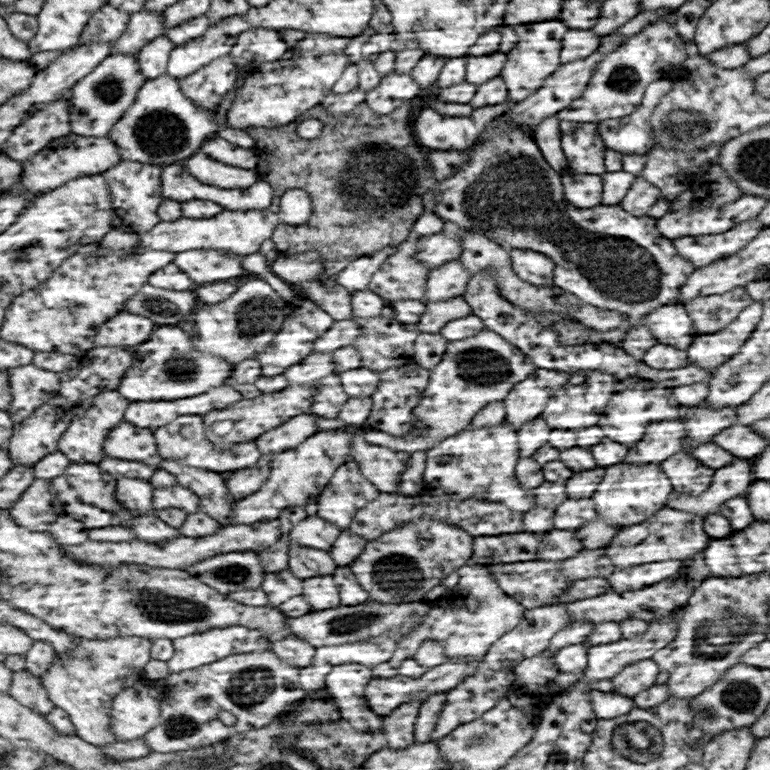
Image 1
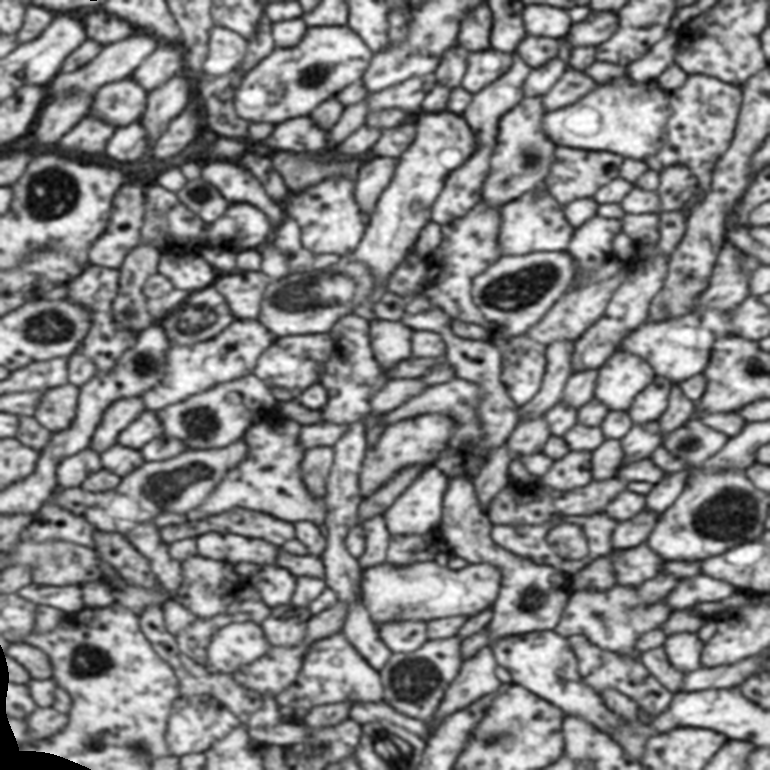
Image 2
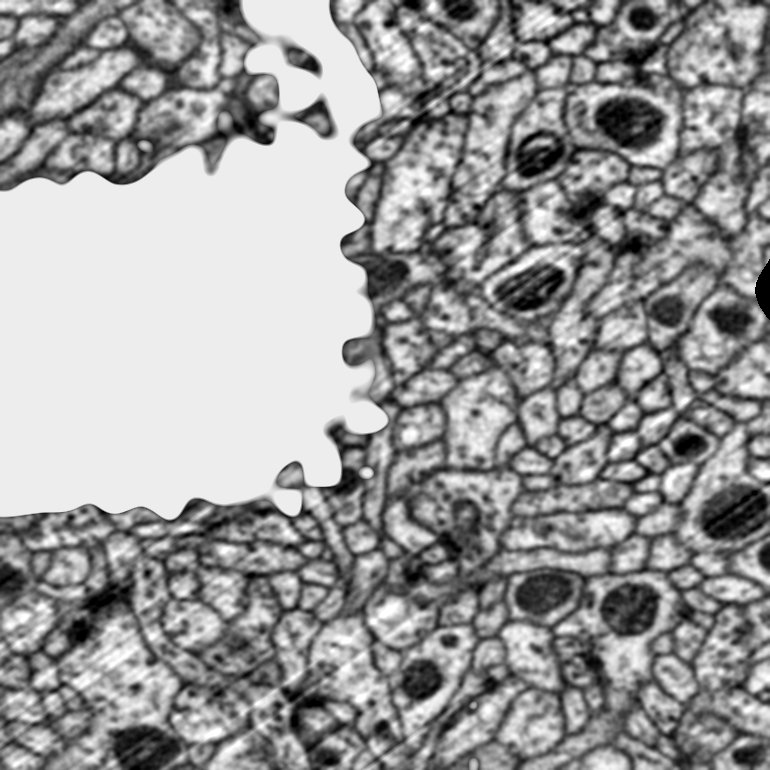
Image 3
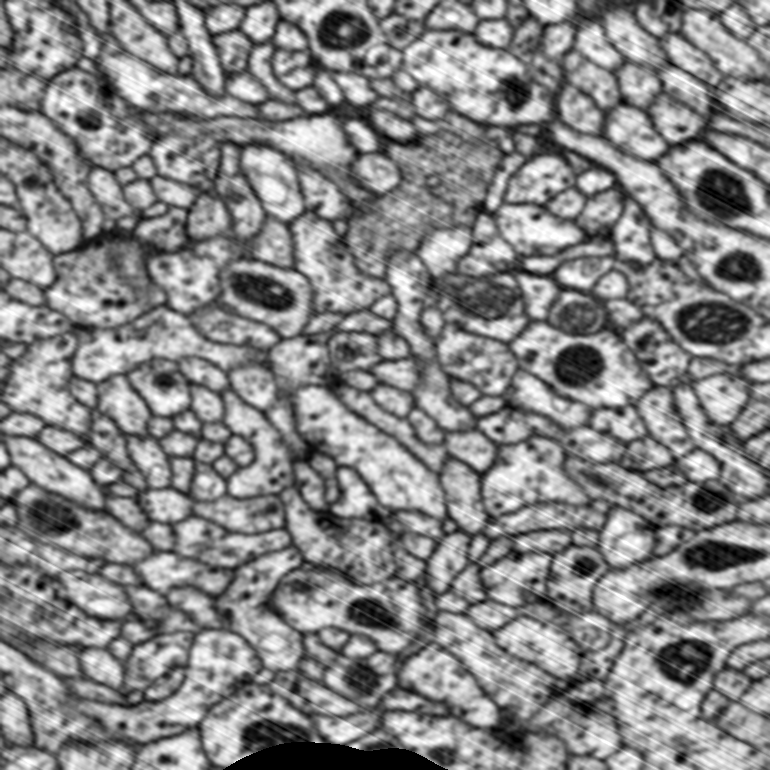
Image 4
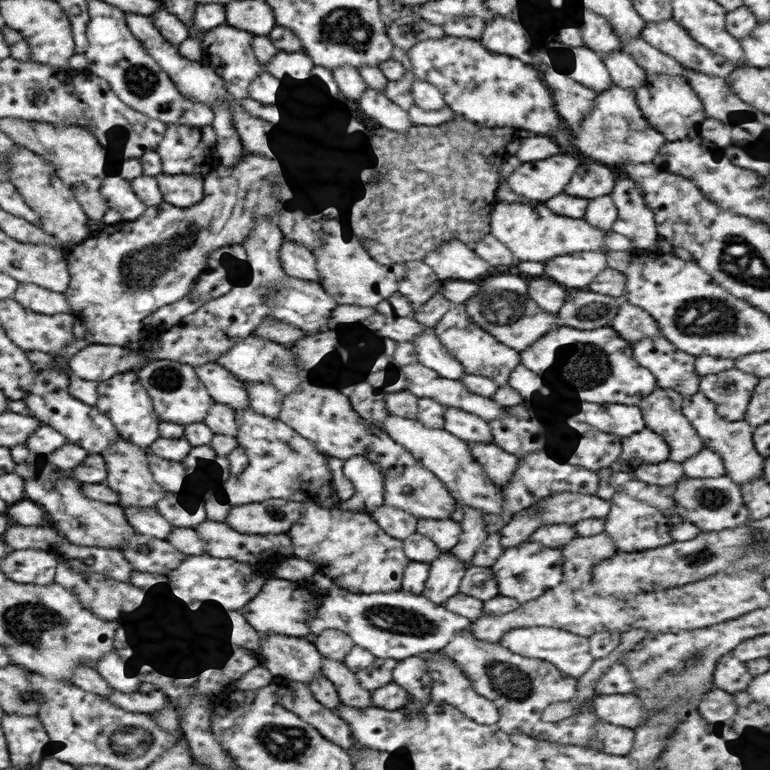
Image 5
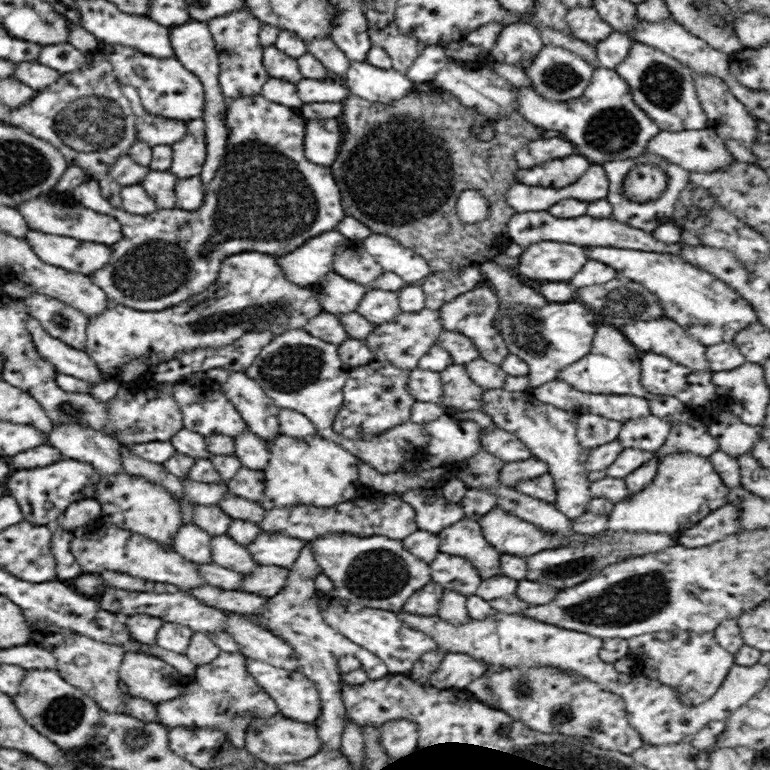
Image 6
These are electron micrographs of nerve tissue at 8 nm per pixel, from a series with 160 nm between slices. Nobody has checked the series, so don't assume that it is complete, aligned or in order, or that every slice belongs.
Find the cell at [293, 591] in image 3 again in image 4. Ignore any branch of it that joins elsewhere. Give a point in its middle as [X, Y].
[519, 580]

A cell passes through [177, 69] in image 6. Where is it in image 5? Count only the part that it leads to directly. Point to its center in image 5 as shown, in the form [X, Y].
[114, 54]

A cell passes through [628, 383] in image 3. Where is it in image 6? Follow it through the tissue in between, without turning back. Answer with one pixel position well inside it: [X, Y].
[209, 412]

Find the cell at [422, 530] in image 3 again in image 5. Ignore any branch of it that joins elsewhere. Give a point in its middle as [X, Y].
[369, 483]

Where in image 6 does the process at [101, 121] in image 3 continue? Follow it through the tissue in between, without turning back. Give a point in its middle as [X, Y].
[612, 52]

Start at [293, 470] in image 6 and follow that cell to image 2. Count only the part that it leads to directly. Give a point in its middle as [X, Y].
[558, 355]

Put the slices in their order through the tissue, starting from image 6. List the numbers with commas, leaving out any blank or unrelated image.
6, 1, 5, 4, 2, 3

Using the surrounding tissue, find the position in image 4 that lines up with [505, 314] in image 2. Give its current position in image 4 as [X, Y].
[264, 314]

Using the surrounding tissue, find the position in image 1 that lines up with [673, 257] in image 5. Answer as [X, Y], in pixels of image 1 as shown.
[96, 257]

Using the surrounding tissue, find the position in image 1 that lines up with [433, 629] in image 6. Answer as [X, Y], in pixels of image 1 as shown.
[336, 629]

